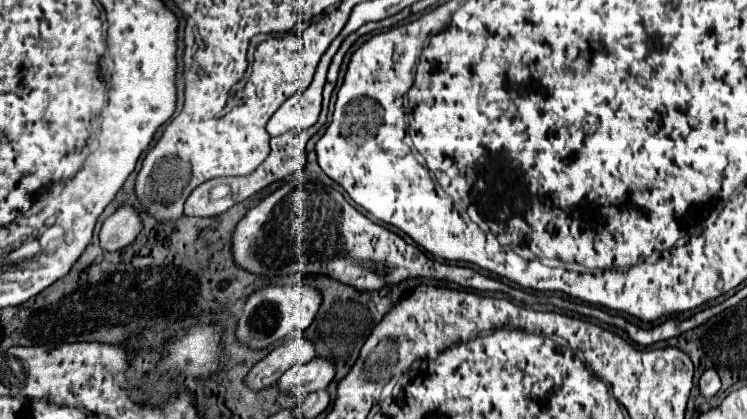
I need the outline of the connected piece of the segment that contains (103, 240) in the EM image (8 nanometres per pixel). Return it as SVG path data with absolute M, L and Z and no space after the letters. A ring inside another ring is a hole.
M120 207L114 215L110 215L104 221L104 225L98 233L100 247L104 251L120 251L130 241L134 241L140 227L142 227L142 223L140 223L140 217L136 215L136 211L132 207Z

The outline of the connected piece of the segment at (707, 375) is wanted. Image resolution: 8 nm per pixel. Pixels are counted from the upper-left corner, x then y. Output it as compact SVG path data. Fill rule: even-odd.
M708 369L700 377L700 395L702 397L714 397L720 391L720 377L714 369Z

